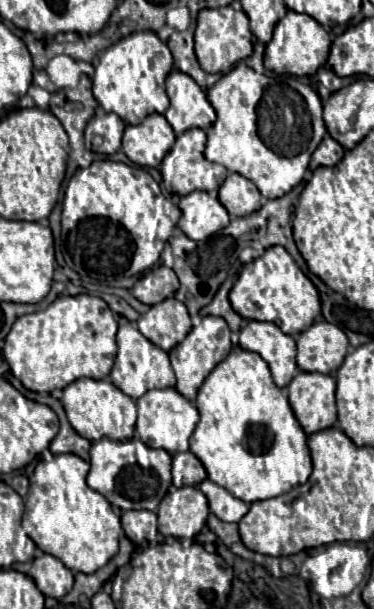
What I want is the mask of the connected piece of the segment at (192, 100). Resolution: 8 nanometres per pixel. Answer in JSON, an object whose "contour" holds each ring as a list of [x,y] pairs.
{"contour":[[[172,70],[166,76],[166,92],[170,98],[170,108],[164,116],[176,134],[182,134],[190,128],[204,130],[214,124],[216,112],[212,104],[188,74]]]}

